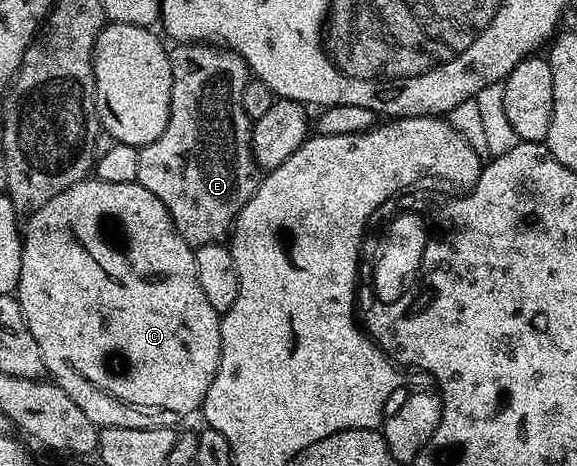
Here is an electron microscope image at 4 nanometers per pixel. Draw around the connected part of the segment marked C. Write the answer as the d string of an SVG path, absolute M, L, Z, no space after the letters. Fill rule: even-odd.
M87 178L54 198L48 198L44 206L33 209L29 215L30 221L24 224L16 299L28 322L28 330L32 330L32 338L36 338L36 346L40 346L40 358L44 358L49 379L62 387L68 398L72 398L72 402L76 402L76 406L88 414L93 424L104 428L174 428L185 416L193 412L195 415L201 409L208 386L212 386L212 378L220 366L222 321L219 312L212 310L204 289L200 287L194 248L176 230L164 202L160 202L152 190L137 182L129 184Z

